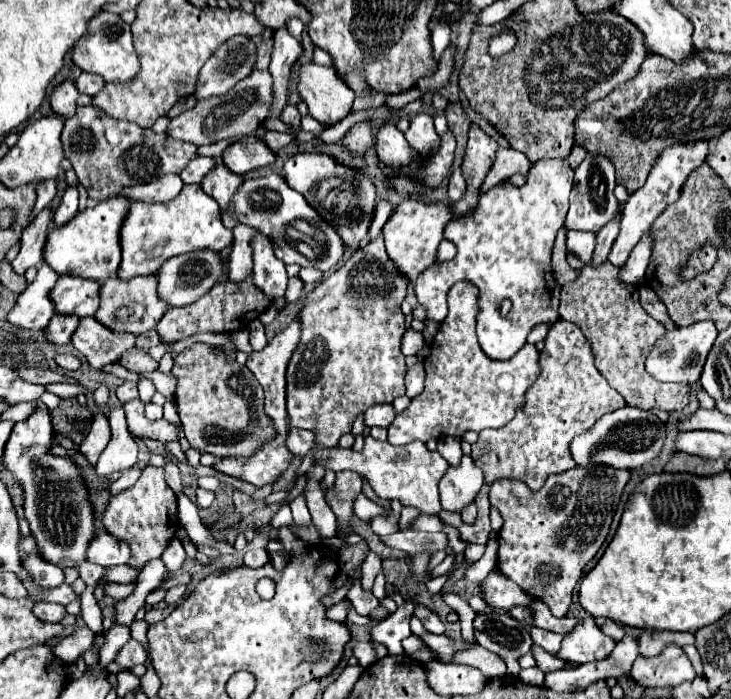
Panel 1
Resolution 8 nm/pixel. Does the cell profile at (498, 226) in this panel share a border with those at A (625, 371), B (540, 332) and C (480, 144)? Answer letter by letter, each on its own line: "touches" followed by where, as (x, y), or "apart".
A: touches (560, 302)
B: touches (534, 326)
C: touches (477, 202)

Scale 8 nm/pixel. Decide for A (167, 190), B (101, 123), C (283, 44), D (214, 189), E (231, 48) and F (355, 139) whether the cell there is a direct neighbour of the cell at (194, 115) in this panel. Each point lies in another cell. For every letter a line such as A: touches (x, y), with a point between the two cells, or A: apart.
A: apart
B: touches (181, 139)
C: touches (271, 93)
D: apart
E: touches (229, 89)
F: apart

